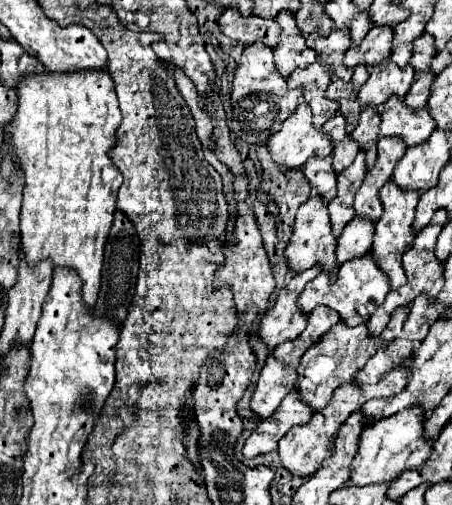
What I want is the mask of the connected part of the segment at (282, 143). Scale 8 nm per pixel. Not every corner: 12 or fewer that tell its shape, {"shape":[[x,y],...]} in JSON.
{"shape":[[299,105],[267,141],[279,171],[327,157],[331,139]]}

